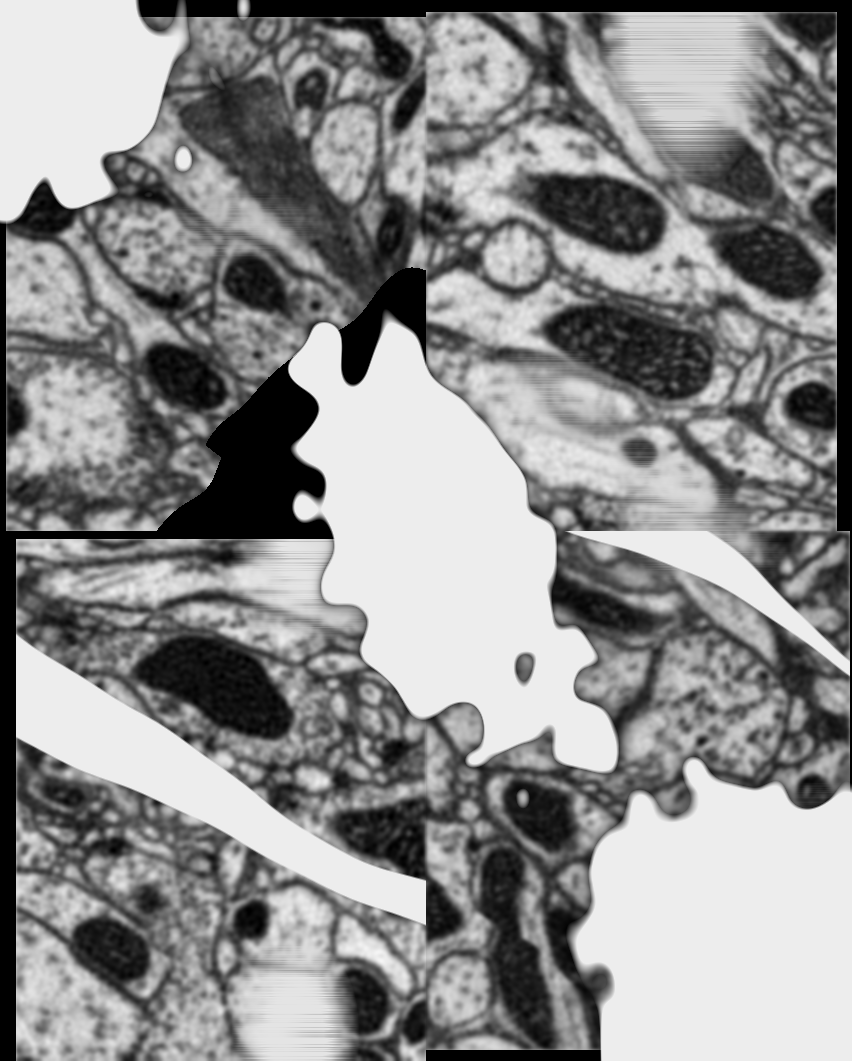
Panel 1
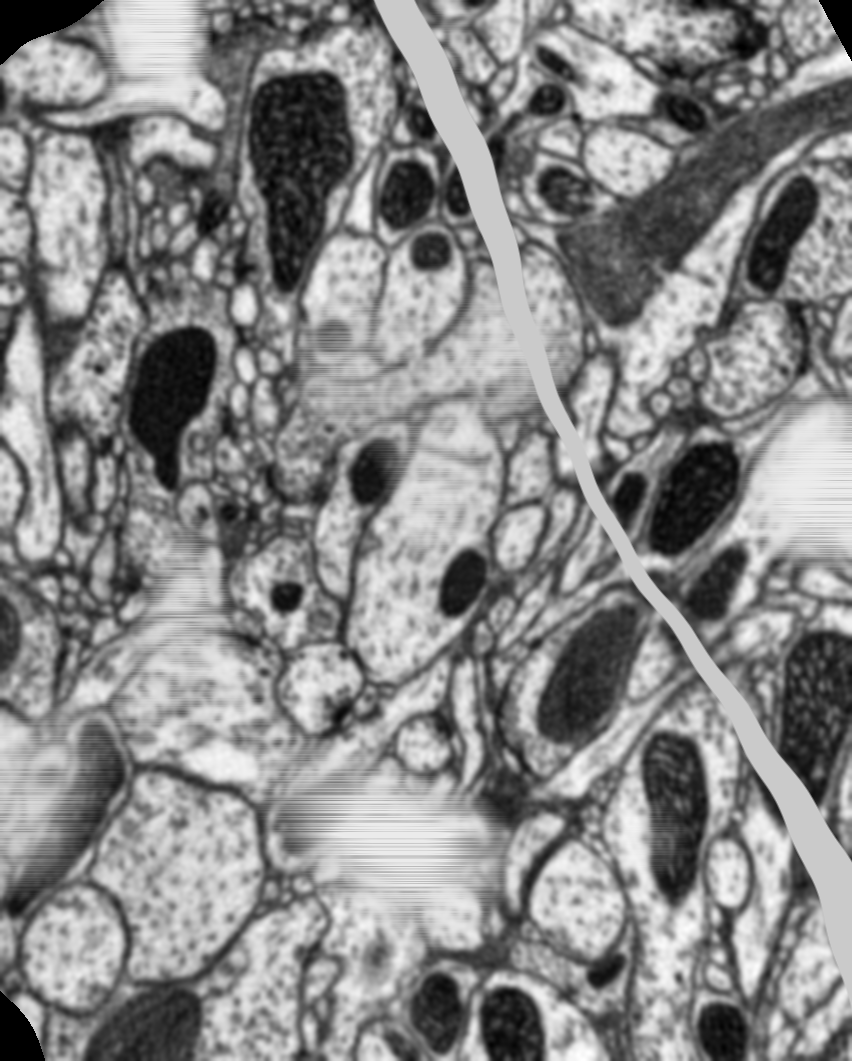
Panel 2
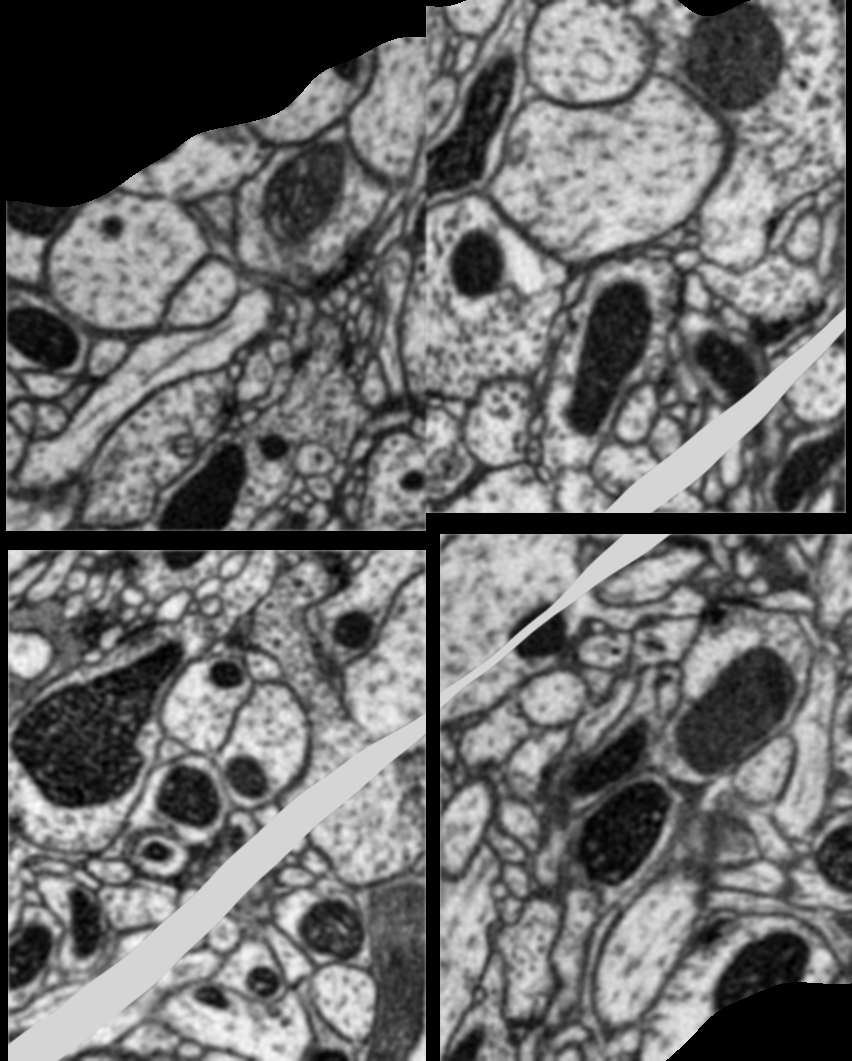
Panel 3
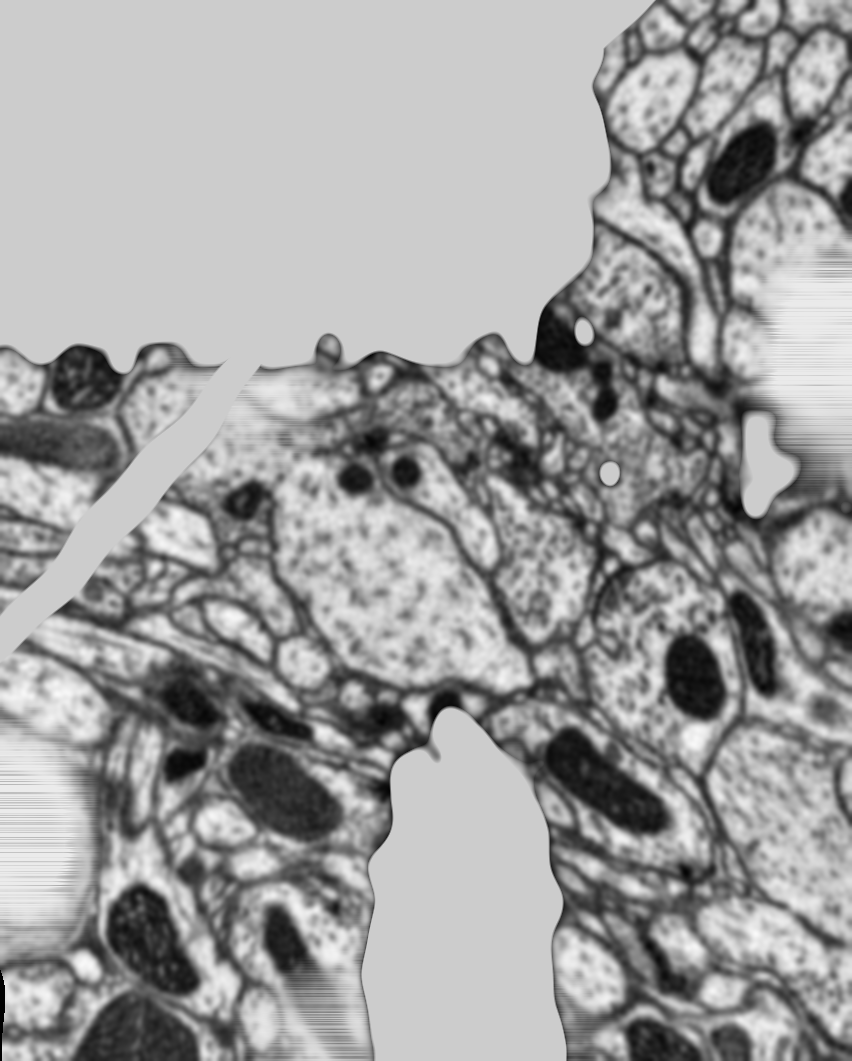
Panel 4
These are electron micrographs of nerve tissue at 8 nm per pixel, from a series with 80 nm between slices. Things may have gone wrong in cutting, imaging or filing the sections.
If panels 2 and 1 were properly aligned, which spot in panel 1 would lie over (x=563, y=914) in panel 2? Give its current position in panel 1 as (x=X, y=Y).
(x=450, y=49)

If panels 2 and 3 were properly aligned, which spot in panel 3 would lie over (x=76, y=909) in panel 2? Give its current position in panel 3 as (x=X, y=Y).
(x=551, y=66)

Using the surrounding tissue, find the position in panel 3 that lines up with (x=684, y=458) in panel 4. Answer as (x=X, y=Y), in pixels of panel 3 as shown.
(x=313, y=340)

